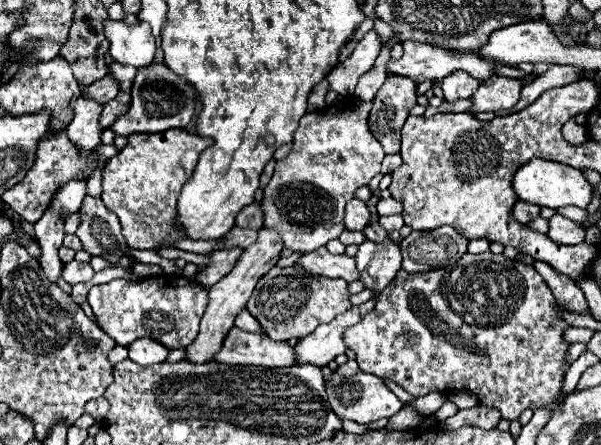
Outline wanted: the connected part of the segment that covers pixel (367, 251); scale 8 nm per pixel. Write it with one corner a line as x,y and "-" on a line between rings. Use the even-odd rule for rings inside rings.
367,241
359,245
359,253
355,255
357,269
361,273
361,283
379,297
387,285
395,279
397,271
401,269
401,251
397,243
373,243

